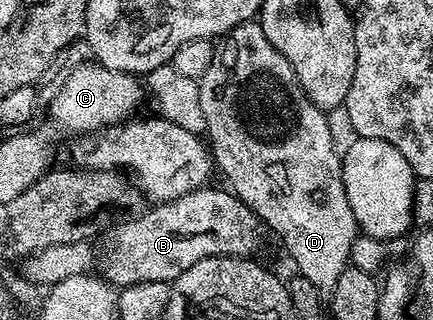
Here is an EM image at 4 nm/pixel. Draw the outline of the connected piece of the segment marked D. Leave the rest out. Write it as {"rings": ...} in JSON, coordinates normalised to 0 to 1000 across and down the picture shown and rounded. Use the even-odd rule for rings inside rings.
{"rings":[[[580,63],[557,72],[538,94],[529,97],[497,134],[499,172],[494,188],[485,188],[485,213],[476,213],[471,234],[462,241],[462,284],[467,288],[467,350],[476,359],[476,444],[485,459],[485,478],[494,497],[494,519],[501,534],[517,541],[517,556],[536,603],[550,609],[575,650],[589,663],[594,681],[612,709],[619,706],[647,741],[651,766],[665,778],[665,794],[674,803],[681,841],[725,900],[734,900],[739,916],[764,922],[771,888],[781,888],[781,863],[804,841],[813,803],[813,766],[827,738],[827,709],[818,688],[818,663],[808,663],[808,625],[799,625],[799,588],[790,563],[790,494],[767,459],[767,394],[758,384],[760,359],[751,347],[737,344],[707,300],[707,288],[693,269],[688,238],[679,238],[679,213],[670,213],[670,188],[614,125],[614,100],[605,100],[598,66]]]}

